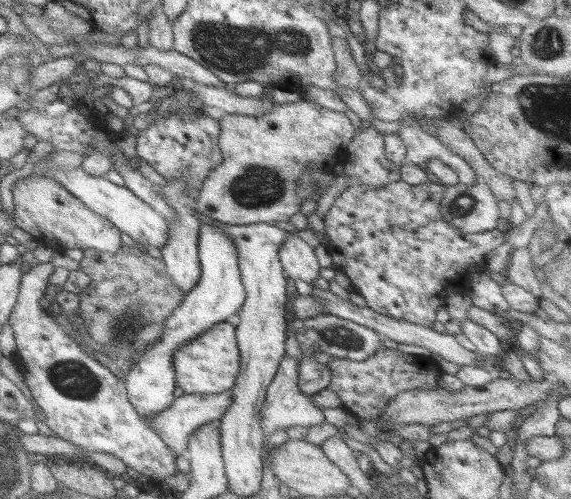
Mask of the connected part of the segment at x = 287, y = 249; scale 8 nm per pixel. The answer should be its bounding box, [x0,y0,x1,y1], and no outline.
[278,233,320,284]

